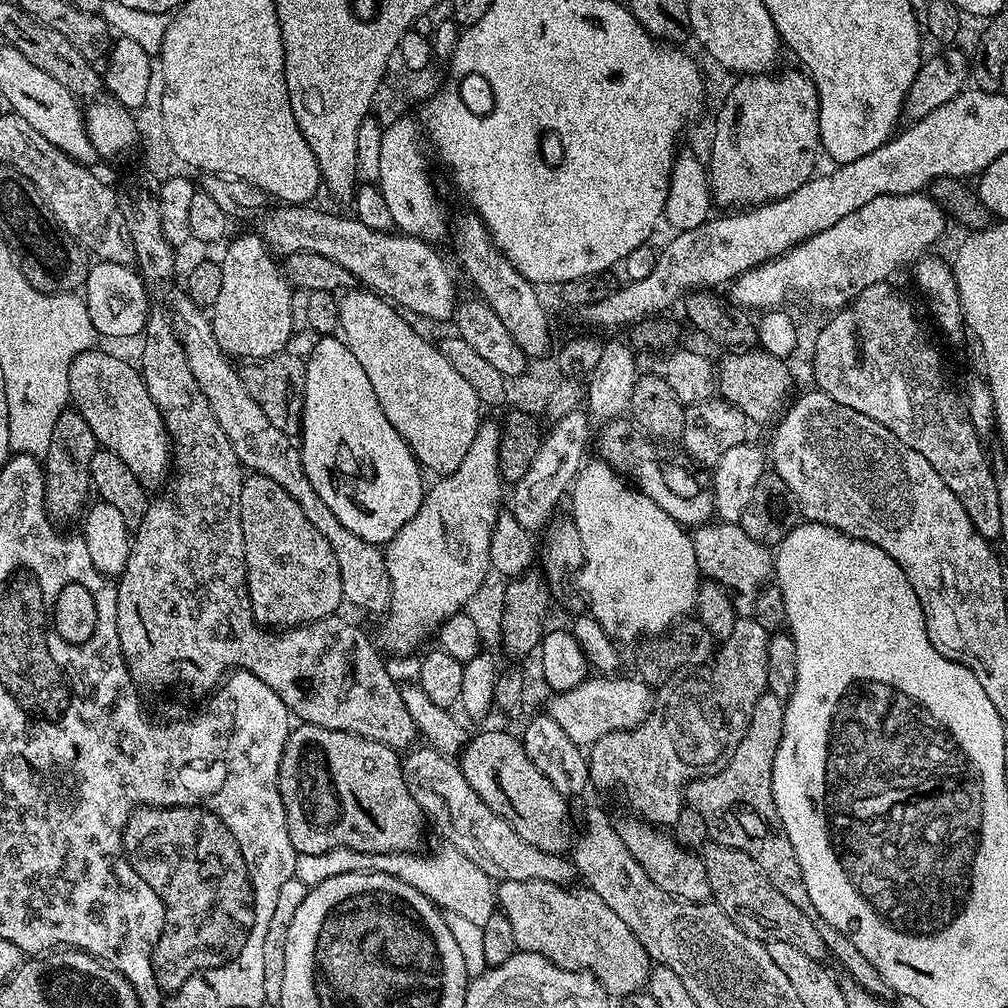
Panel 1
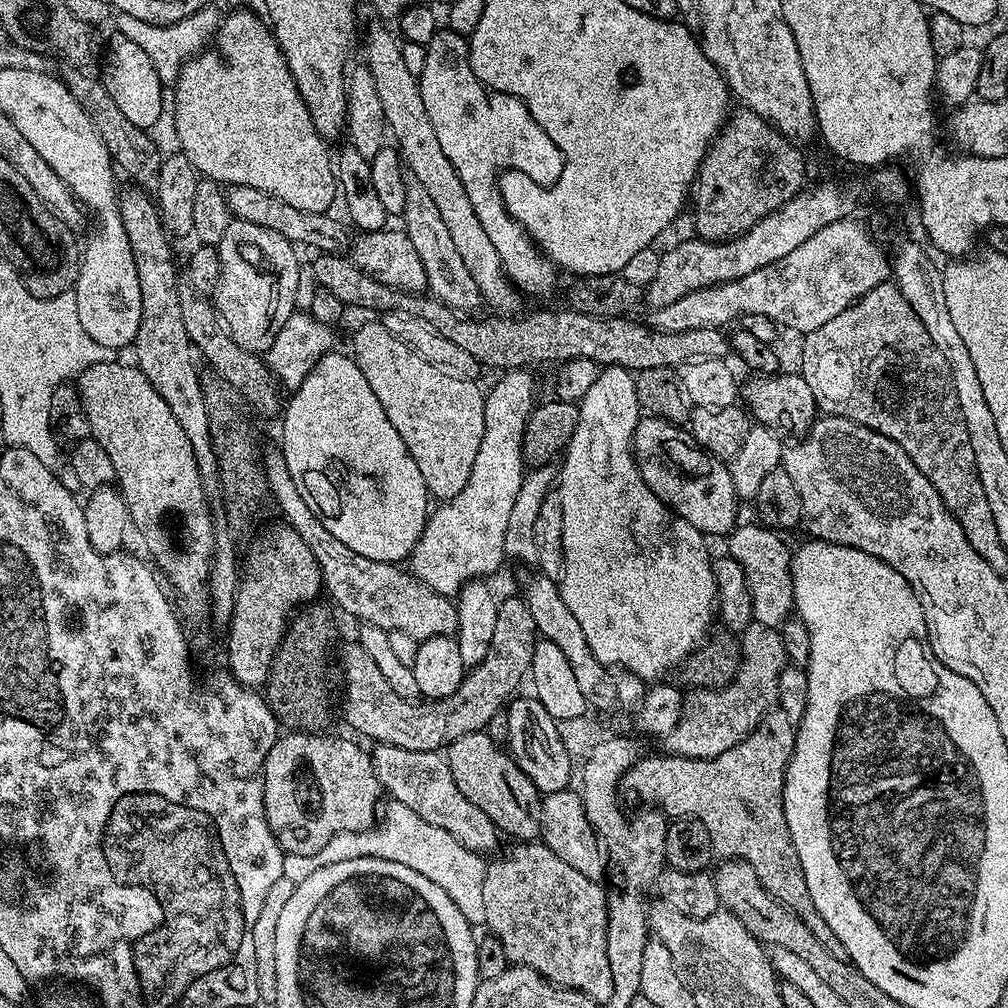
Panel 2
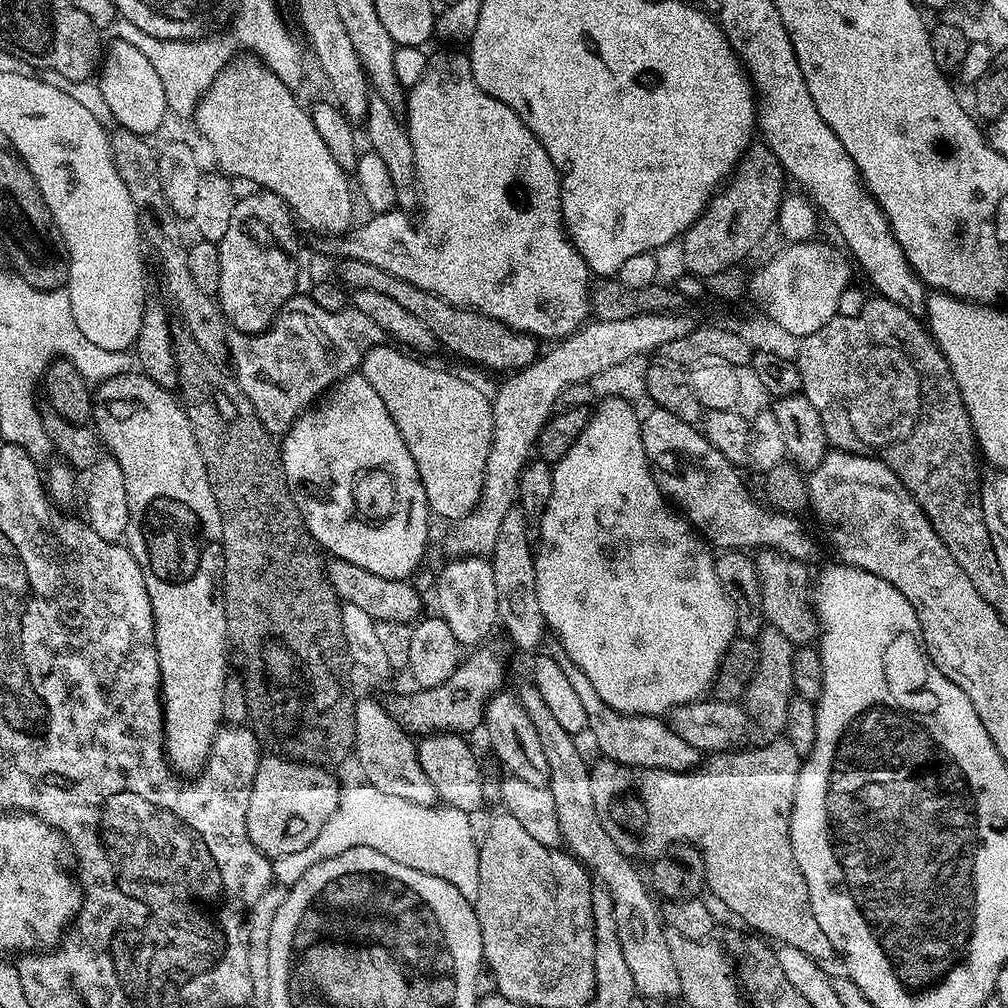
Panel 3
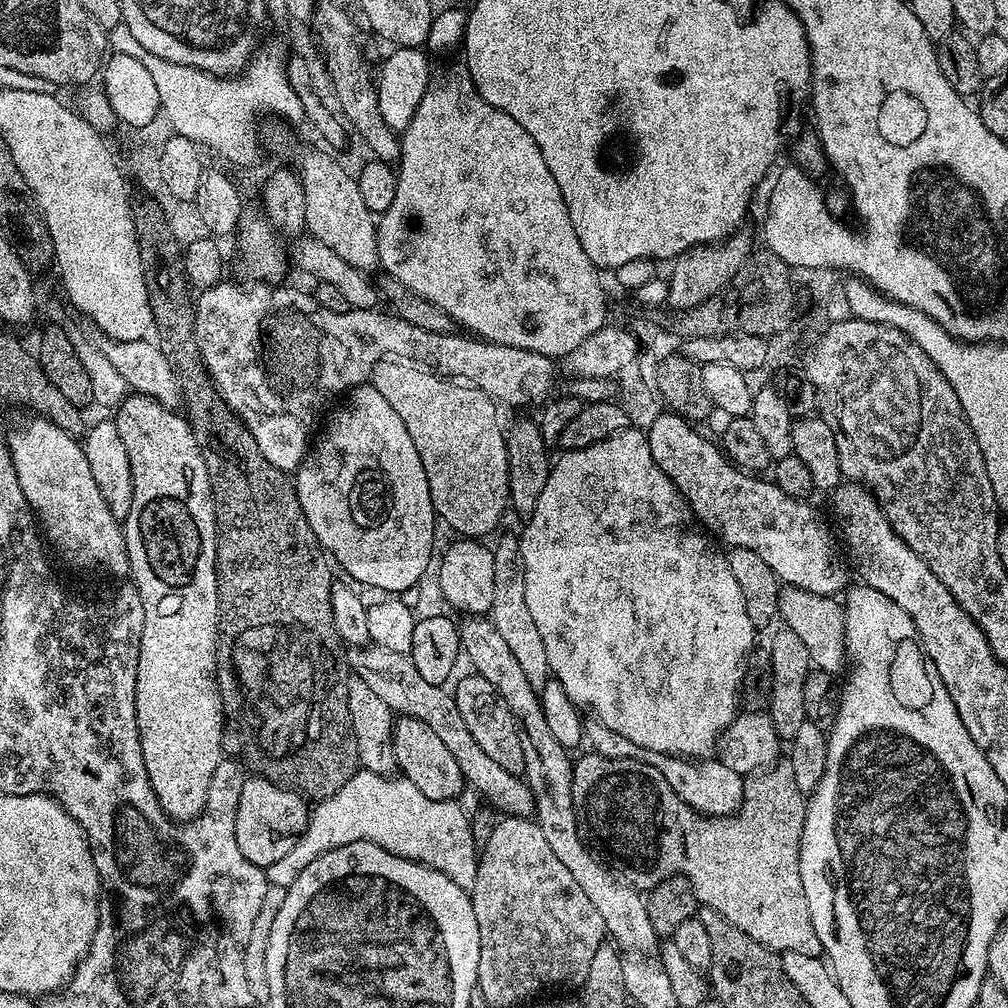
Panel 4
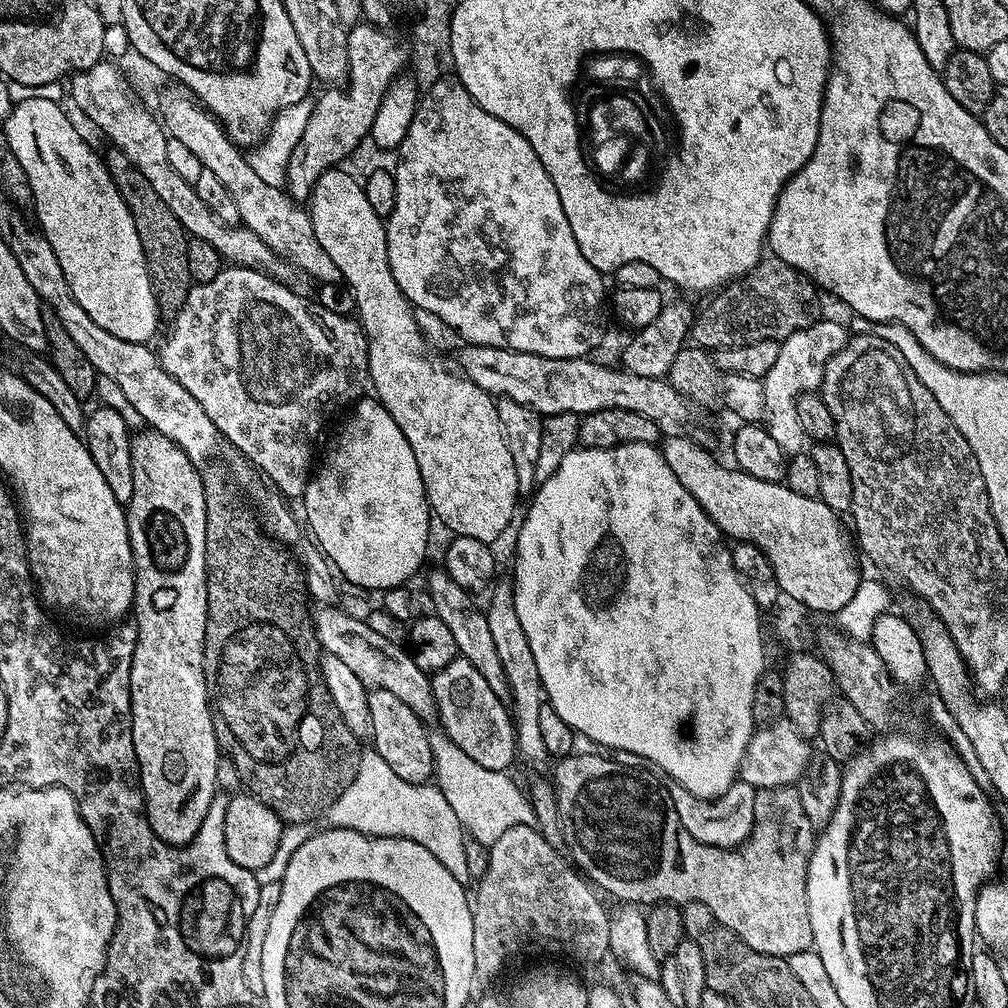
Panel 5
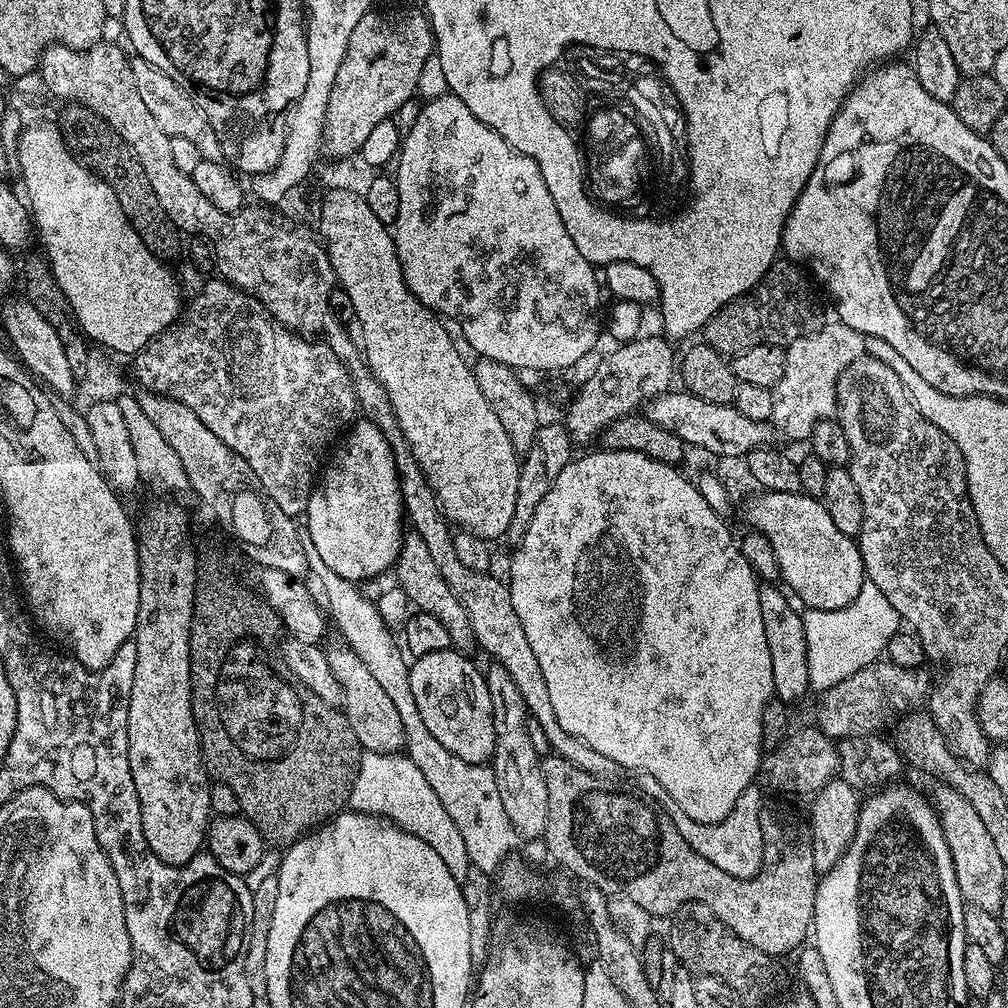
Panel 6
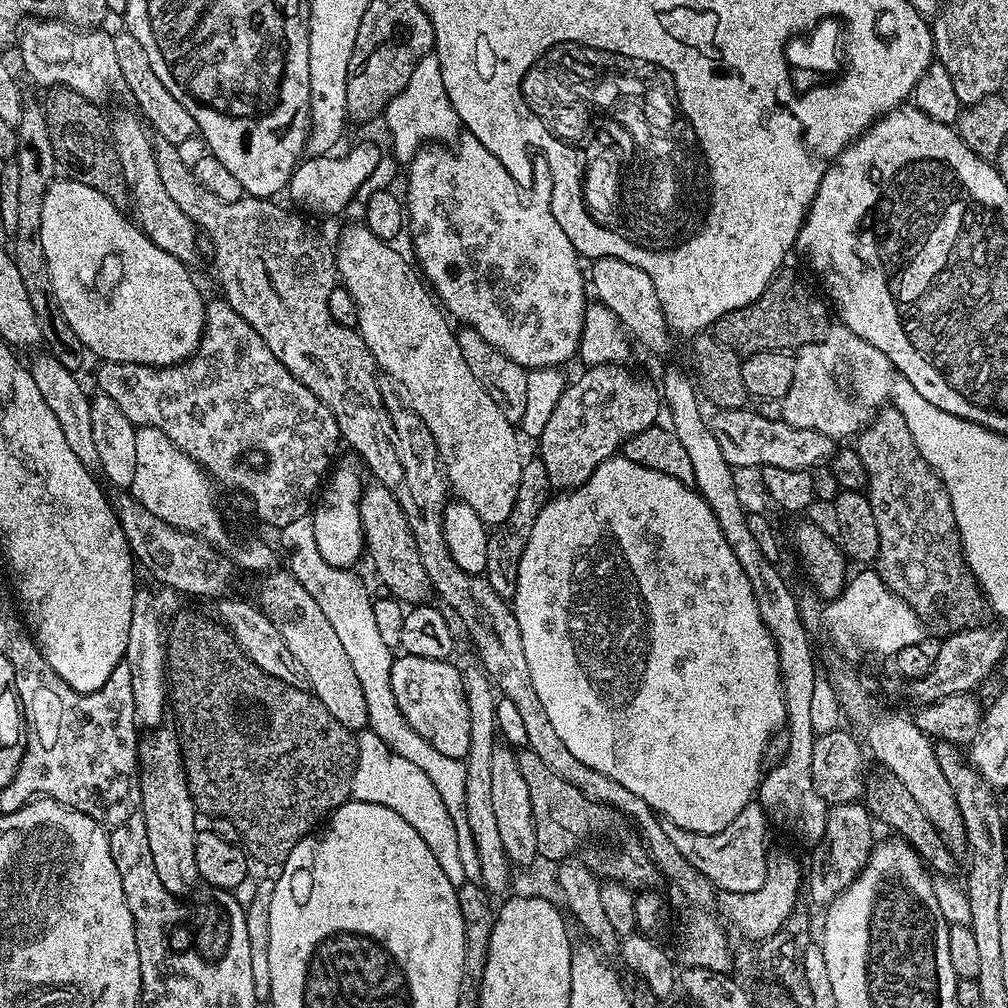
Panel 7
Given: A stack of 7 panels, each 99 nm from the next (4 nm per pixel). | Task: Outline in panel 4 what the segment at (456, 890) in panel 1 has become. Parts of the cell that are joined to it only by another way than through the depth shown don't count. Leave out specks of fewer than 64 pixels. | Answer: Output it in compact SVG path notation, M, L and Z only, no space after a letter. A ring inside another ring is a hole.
M358 770L342 790L311 809L306 830L294 842L290 854L278 858L266 870L268 882L288 889L296 875L314 858L338 846L365 840L382 846L382 850L390 850L390 854L428 864L446 874L454 886L470 890L474 878L478 878L478 846L472 837L473 825L468 825L468 816L458 805L456 800L426 798L418 786L399 775L379 776Z

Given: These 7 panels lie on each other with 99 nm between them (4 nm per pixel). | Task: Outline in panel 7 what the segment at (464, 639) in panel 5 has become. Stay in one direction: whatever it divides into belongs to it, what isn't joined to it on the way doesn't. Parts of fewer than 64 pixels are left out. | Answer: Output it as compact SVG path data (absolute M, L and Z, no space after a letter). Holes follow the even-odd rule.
M372 482L360 494L360 521L364 531L364 547L366 556L372 559L376 567L376 576L388 587L387 595L405 605L416 606L427 601L430 596L430 585L426 566L422 566L422 558L418 554L418 546L414 542L414 534L406 522L406 514L402 514L402 506L378 482Z

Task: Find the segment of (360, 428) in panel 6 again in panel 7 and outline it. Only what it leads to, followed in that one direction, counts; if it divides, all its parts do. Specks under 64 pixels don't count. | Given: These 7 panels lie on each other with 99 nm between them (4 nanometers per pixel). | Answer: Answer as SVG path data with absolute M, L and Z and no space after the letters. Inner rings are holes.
M355 459L352 460L344 460L337 468L335 465L331 469L311 513L314 542L318 542L319 554L330 566L344 569L351 569L352 563L365 551L364 531L360 521L360 494L366 484L360 481L361 465Z

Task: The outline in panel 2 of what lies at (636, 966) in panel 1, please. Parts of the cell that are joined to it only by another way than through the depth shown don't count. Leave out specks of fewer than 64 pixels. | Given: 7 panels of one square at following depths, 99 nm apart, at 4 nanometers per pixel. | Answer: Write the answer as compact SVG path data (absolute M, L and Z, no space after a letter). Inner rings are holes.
M516 842L501 860L487 865L482 882L482 902L486 909L484 924L496 936L513 965L542 974L559 988L572 988L594 1001L610 998L614 982L610 978L610 962L606 956L608 929L608 896L595 880L586 878L567 862L551 852L543 842Z

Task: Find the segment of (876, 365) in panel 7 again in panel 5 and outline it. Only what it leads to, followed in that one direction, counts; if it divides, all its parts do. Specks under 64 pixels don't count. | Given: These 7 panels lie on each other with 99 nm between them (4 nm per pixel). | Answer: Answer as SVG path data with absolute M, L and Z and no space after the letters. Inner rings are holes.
M817 318L810 326L790 334L786 339L780 341L778 358L774 366L763 376L763 401L765 412L762 419L762 426L782 446L782 450L789 454L796 454L806 444L806 437L802 425L798 423L798 410L796 409L796 398L803 392L815 392L820 387L826 362L838 351L850 335L836 320L824 320Z

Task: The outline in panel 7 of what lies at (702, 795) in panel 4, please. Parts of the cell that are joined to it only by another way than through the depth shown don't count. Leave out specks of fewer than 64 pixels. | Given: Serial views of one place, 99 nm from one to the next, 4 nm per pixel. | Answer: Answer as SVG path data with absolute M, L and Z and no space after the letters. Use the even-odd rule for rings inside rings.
M759 802L747 804L742 810L742 814L738 814L738 818L734 818L734 822L730 822L730 826L726 826L726 830L718 830L714 834L687 832L677 824L664 824L670 842L674 842L674 846L678 846L678 854L682 854L686 858L686 862L690 862L690 866L694 866L694 870L701 872L710 881L713 889L734 894L750 894L754 890L758 890L758 886L762 886L762 882L766 882L768 852L766 847L764 848L764 839L768 836L768 828L770 829L768 815L764 813L764 807Z

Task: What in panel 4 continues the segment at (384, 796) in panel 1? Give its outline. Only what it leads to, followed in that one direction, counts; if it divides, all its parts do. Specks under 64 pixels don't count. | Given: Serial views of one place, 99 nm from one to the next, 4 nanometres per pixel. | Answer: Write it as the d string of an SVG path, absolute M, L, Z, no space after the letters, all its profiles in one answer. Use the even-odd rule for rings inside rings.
M249 775L242 782L242 794L238 797L237 814L234 818L234 838L238 838L238 850L242 850L246 862L254 862L254 866L267 870L274 862L278 862L278 858L290 854L294 842L306 830L309 815L309 805L299 792L294 792L291 788L283 788L264 776Z

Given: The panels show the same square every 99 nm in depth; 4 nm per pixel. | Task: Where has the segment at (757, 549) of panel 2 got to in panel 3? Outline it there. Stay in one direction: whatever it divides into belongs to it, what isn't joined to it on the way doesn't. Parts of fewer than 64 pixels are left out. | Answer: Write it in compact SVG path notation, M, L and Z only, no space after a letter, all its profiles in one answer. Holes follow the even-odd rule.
M771 550L757 551L754 559L760 579L765 621L782 634L786 634L786 638L792 645L811 645L818 636L818 621L814 607L814 592L810 587L810 576L808 580L809 565Z

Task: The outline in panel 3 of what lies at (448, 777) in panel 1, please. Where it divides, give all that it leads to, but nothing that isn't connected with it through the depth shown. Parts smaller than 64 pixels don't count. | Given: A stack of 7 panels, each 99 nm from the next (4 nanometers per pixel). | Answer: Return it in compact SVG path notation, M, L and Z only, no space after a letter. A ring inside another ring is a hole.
M357 699L354 760L360 763L364 771L363 779L382 790L382 794L395 794L397 798L406 798L408 802L419 804L437 803L434 782L430 782L430 778L426 778L426 770L422 770L413 737L404 731L404 727L390 715L383 703Z

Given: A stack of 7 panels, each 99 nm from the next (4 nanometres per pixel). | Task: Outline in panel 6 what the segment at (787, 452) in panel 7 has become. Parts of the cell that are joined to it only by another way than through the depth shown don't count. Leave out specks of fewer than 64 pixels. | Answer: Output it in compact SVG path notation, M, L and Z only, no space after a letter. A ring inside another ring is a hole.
M669 390L648 401L646 415L650 422L658 422L670 434L678 434L685 445L705 448L716 456L747 457L755 448L763 448L773 443L774 429L771 423L746 418L732 404L715 404L698 398L687 390Z

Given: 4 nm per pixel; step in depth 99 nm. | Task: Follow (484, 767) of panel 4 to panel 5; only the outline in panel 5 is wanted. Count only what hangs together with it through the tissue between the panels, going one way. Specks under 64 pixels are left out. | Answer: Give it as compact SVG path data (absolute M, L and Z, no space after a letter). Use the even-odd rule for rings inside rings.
M321 605L318 610L312 616L313 628L316 640L327 655L341 659L367 687L389 690L390 694L397 695L426 724L437 719L431 677L414 662L403 645L375 632L365 619L346 614L337 605Z

